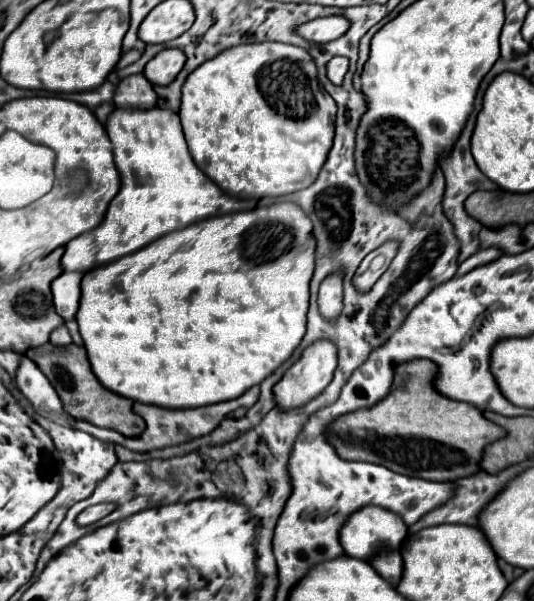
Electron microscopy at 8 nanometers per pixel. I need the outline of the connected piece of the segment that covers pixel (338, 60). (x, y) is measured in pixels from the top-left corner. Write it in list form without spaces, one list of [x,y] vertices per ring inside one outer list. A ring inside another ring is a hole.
[[[335,56],[333,60],[329,60],[327,64],[327,78],[333,82],[333,84],[341,84],[343,82],[343,76],[347,72],[347,66],[349,66],[349,60],[341,58],[341,56]]]

